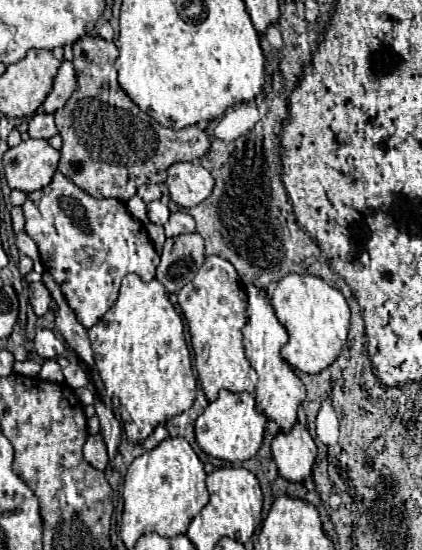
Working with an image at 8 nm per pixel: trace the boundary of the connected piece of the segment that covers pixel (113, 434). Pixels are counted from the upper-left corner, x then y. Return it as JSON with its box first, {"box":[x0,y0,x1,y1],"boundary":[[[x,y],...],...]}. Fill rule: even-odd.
{"box":[95,398,121,462],"boundary":[[[97,398],[95,402],[95,410],[97,410],[97,418],[101,420],[101,434],[109,452],[109,460],[113,462],[115,454],[117,454],[117,446],[119,446],[119,438],[121,438],[121,426],[115,418],[115,414]]]}

